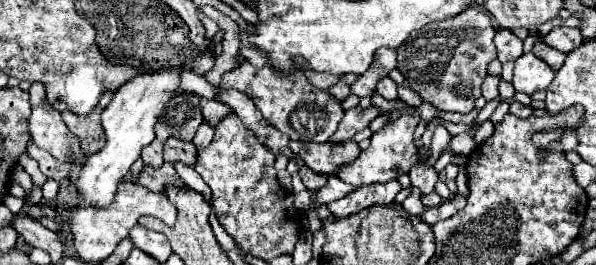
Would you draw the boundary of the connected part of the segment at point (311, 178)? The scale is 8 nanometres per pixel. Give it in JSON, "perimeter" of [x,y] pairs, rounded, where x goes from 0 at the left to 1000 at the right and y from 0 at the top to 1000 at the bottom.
{"perimeter":[[[512,623],[502,638],[502,660],[515,721],[535,721],[539,706],[549,698],[549,668],[535,668],[535,653],[522,653],[522,638],[515,638]]]}

